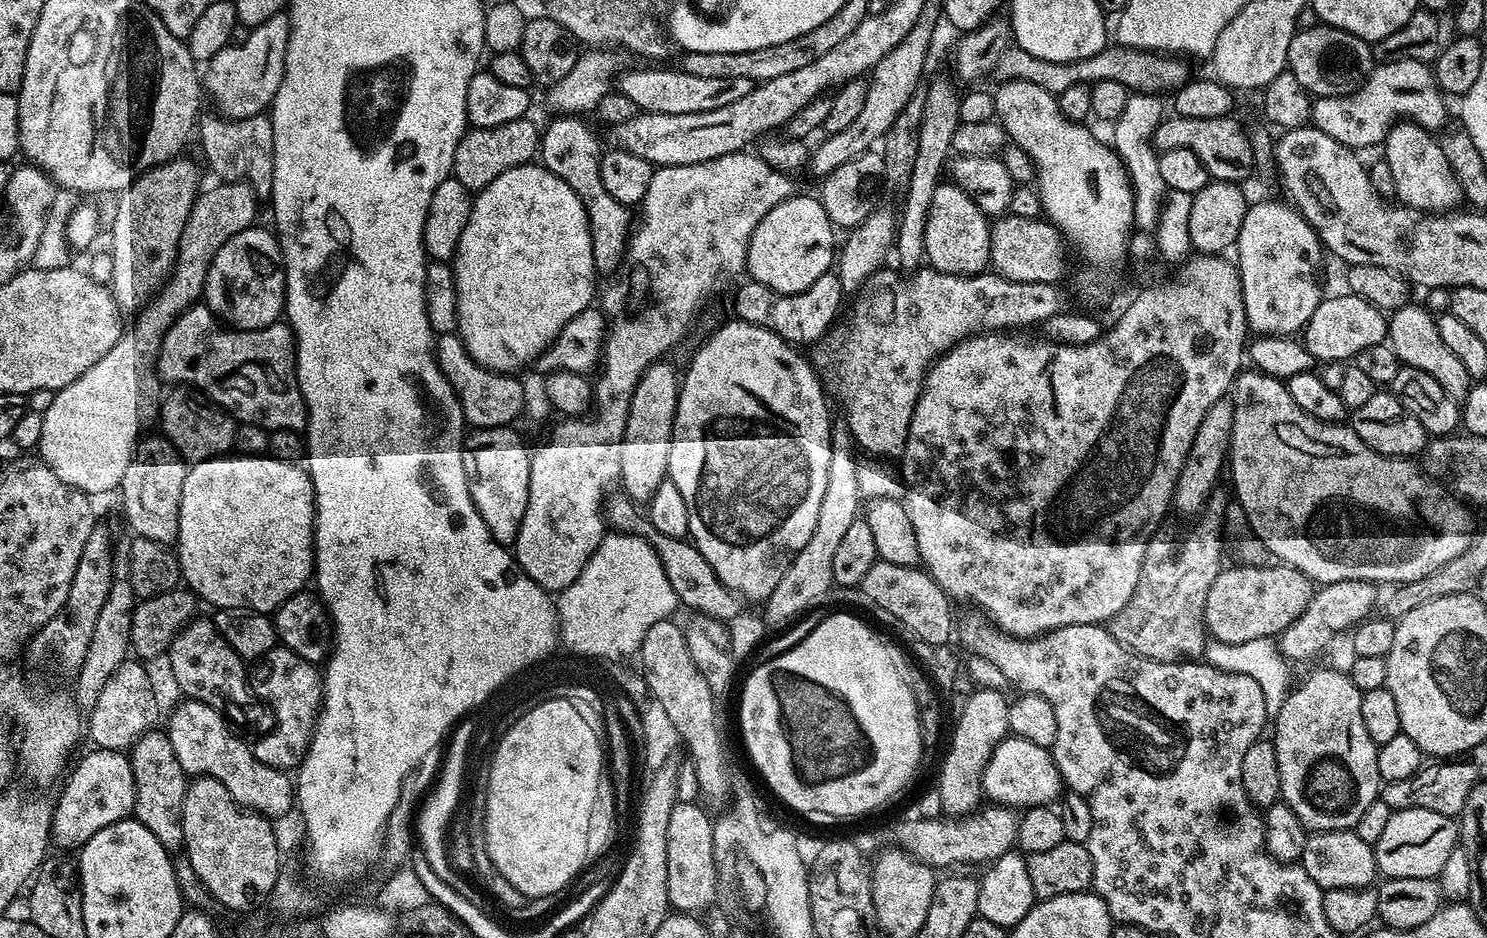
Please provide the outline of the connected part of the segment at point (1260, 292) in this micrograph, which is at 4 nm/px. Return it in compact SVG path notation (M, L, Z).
M1291 203L1256 204L1247 209L1242 219L1240 233L1234 245L1235 263L1240 273L1242 298L1248 319L1249 329L1260 336L1291 337L1299 333L1307 324L1322 299L1320 280L1316 277L1316 268L1308 260L1316 260L1322 253L1322 245L1316 231L1307 220L1296 211Z

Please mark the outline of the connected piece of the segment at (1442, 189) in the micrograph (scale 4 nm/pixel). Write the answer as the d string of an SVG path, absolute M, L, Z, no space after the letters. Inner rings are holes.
M1397 122L1384 138L1382 159L1390 166L1396 187L1394 196L1400 199L1397 201L1401 205L1420 214L1444 214L1455 209L1456 203L1461 203L1462 193L1456 179L1452 177L1446 154L1442 154L1439 143L1428 136L1431 135L1427 128L1411 122Z

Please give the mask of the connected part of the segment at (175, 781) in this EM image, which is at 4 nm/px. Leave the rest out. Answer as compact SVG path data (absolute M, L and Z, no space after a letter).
M156 731L143 732L130 748L132 773L136 783L134 818L142 826L146 826L146 830L150 830L150 834L154 834L154 838L158 838L164 848L180 850L184 847L184 831L180 819L184 795L188 792L190 780L184 775L182 766L174 754L174 746L170 746L167 731Z

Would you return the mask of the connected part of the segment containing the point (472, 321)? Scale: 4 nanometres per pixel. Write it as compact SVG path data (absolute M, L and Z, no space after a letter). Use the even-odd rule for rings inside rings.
M539 163L523 164L498 174L490 186L475 193L466 230L454 257L458 335L464 348L483 368L505 374L531 365L556 340L561 330L593 303L596 263L588 215L574 190Z

